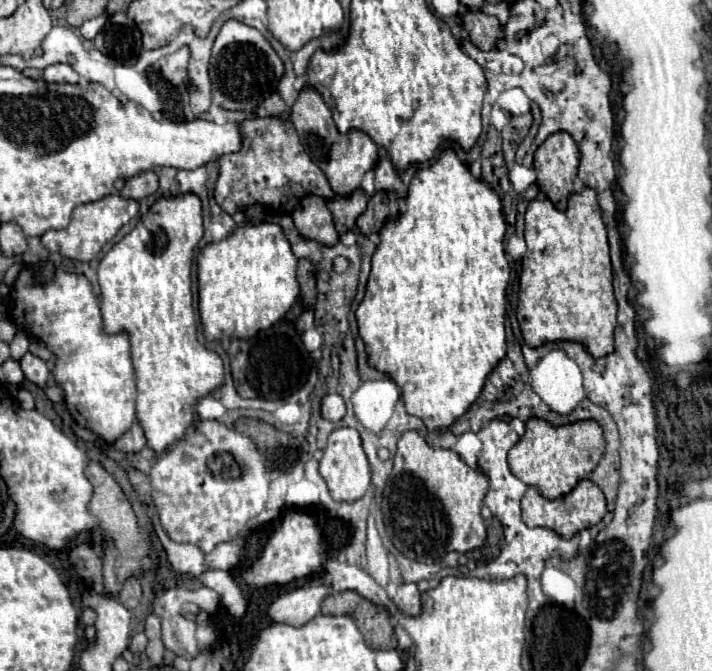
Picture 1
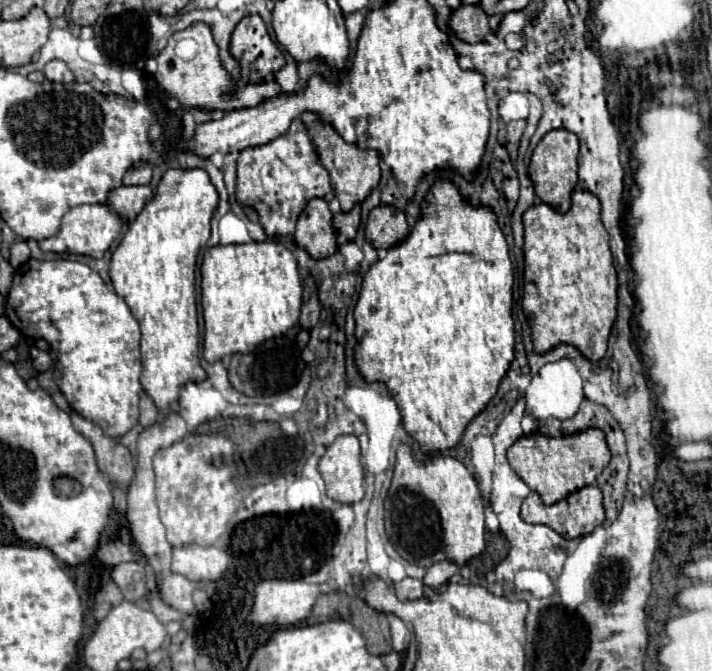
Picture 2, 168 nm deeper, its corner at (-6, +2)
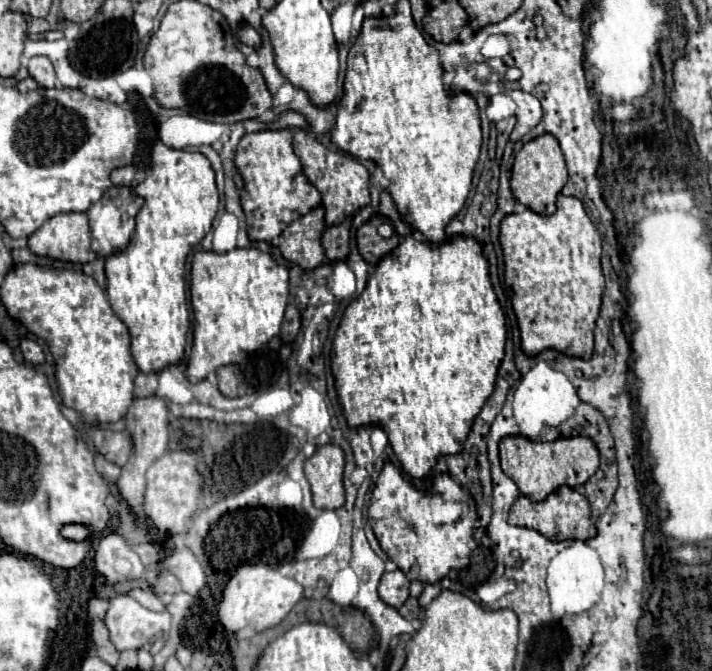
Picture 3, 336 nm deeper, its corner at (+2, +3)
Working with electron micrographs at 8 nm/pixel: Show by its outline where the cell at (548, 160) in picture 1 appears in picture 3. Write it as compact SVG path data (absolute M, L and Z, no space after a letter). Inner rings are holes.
M540 135L536 139L528 141L516 153L510 189L512 189L512 195L516 197L516 201L526 205L534 213L552 215L556 211L556 197L562 191L562 187L566 185L566 181L568 181L568 173L566 173L564 155L562 155L558 141L552 135Z

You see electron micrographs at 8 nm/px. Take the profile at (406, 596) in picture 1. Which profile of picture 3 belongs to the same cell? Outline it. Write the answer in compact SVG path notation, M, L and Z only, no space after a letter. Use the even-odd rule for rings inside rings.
M396 569L392 573L382 575L378 585L378 595L386 605L398 609L408 599L408 585L410 581L406 579L406 575L400 569Z

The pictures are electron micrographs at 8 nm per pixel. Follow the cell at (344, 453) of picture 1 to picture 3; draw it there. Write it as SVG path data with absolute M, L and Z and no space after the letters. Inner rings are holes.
M324 445L318 447L316 453L306 459L304 463L304 475L310 483L312 489L312 503L318 509L338 509L344 505L344 485L342 485L342 477L344 477L344 451L338 445Z

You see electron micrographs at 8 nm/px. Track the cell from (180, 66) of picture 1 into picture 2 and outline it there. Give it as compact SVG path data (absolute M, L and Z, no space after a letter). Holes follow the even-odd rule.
M192 24L182 32L174 32L168 40L166 48L158 54L158 70L156 82L166 88L170 96L186 106L200 106L206 110L238 110L238 108L252 108L260 102L282 94L282 88L276 82L266 84L248 84L246 88L232 88L228 82L228 74L220 64L218 46L212 40L210 28L206 24Z

